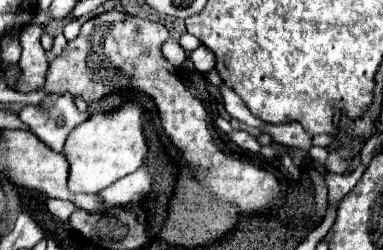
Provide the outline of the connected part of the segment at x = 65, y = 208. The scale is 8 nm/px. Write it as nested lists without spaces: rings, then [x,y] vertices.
[[[52,199],[52,201],[50,201],[50,207],[54,207],[54,213],[52,213],[52,215],[54,215],[56,219],[60,219],[60,221],[68,221],[70,215],[80,209],[80,207],[76,207],[76,205],[72,205],[70,201],[58,201],[58,199]]]

